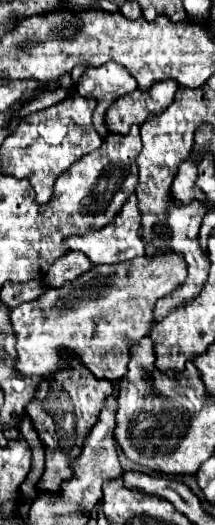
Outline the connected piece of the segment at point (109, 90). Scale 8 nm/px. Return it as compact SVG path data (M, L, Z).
M106 62L98 68L86 68L76 88L80 96L96 98L98 106L94 110L94 126L98 134L102 134L102 138L108 136L108 130L104 126L104 114L108 106L112 106L112 102L116 102L120 96L134 90L136 90L136 80L118 62Z

